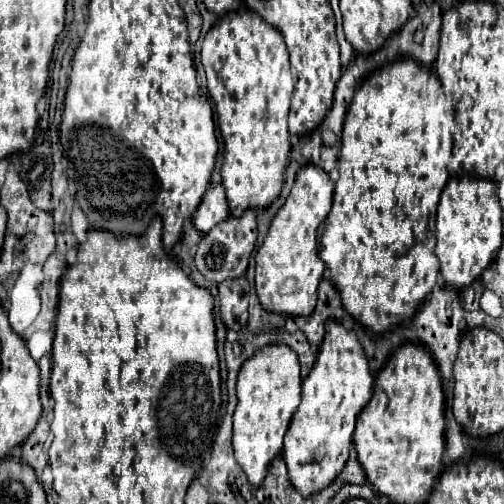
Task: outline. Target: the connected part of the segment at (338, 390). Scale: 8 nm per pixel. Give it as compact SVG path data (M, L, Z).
M330 319L314 367L302 381L302 401L284 437L282 459L298 493L314 495L342 471L352 445L356 415L372 397L372 385L374 375L368 369L368 359L356 333Z

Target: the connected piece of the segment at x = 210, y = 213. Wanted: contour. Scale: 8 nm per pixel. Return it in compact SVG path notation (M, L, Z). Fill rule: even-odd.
M210 185L206 189L196 213L192 215L194 227L200 233L208 233L216 223L220 223L226 217L228 217L228 205L226 205L224 187L222 185Z

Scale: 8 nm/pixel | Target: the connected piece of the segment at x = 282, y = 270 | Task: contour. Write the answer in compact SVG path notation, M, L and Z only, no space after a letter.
M302 165L286 203L274 215L268 235L256 251L256 293L268 311L284 315L310 315L316 307L316 289L326 263L318 257L316 233L332 205L334 181L322 167Z

